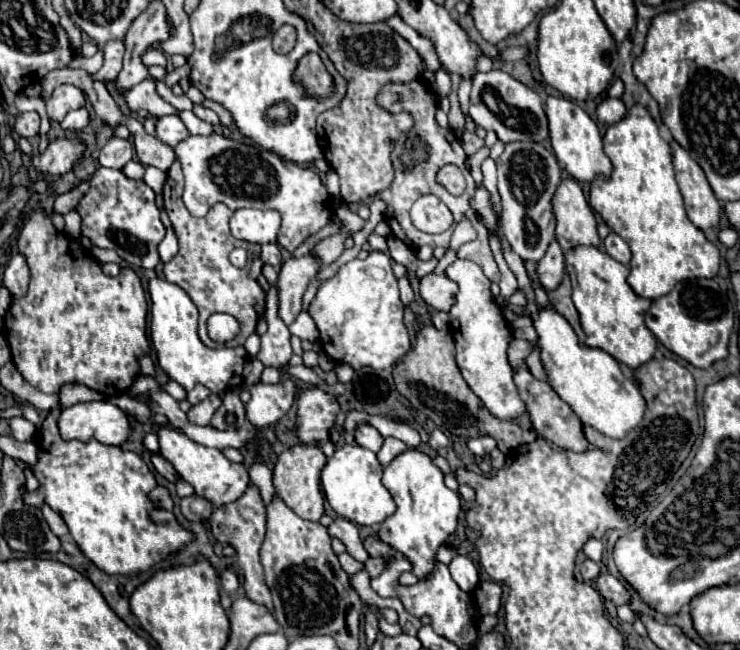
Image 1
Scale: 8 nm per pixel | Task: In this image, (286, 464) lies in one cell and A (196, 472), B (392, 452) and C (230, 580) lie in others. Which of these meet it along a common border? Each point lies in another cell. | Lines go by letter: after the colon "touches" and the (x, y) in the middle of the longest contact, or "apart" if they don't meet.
A: apart
B: apart
C: apart

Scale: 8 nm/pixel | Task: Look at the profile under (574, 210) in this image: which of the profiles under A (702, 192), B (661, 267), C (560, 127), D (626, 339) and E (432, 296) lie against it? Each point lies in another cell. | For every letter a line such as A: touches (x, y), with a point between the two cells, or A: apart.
A: apart
B: touches (591, 207)
C: touches (573, 179)
D: touches (583, 245)
E: apart

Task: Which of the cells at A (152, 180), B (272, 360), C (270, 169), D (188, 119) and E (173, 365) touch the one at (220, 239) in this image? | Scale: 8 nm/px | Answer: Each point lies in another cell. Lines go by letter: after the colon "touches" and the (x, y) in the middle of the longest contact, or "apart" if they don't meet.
A: touches (164, 184)
B: touches (265, 303)
C: touches (184, 202)
D: apart
E: touches (197, 317)

